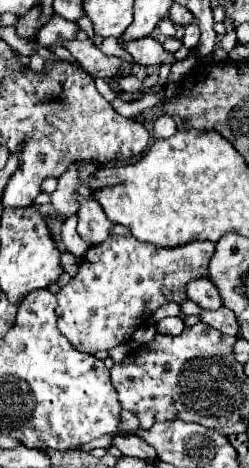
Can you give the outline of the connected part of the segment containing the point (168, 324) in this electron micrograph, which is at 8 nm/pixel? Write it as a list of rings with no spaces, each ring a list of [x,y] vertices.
[[[175,316],[175,318],[163,318],[155,326],[157,326],[159,334],[167,334],[167,336],[177,336],[185,328],[185,324],[183,324],[183,320],[179,316]]]

